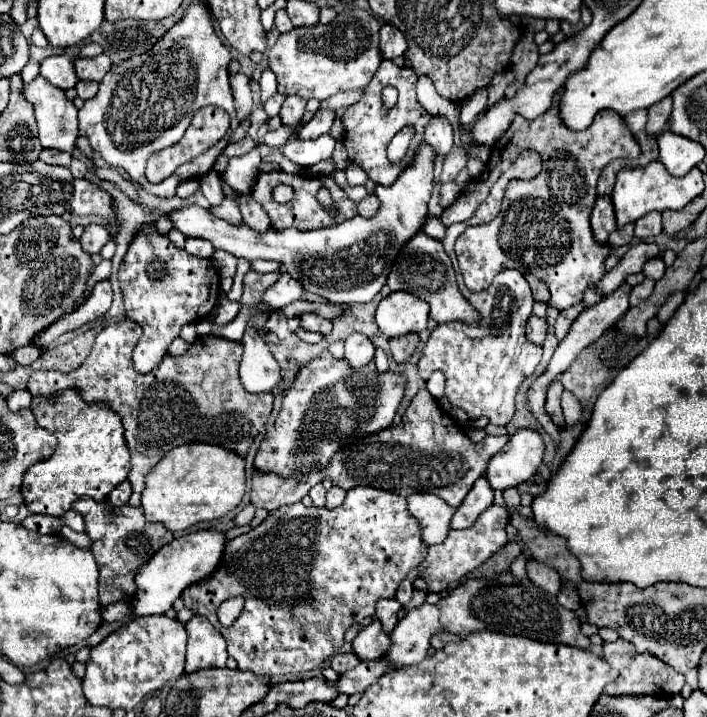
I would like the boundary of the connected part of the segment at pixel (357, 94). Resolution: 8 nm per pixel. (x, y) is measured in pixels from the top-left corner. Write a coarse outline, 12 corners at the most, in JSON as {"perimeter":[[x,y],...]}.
{"perimeter":[[364,89],[344,91],[326,101],[322,107],[332,111],[350,107],[362,97]]}

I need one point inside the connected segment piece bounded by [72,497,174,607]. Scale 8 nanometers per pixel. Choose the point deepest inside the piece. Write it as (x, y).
(121, 539)

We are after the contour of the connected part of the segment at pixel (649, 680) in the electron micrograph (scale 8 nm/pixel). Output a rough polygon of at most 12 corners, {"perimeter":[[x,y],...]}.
{"perimeter":[[628,641],[604,643],[618,669],[608,695],[680,693],[684,675]]}

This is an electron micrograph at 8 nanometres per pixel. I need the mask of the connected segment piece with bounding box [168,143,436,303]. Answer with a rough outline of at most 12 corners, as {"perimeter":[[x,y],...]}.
{"perimeter":[[422,143],[372,219],[318,231],[168,217],[238,259],[284,263],[304,291],[368,303],[422,231],[434,147]]}

